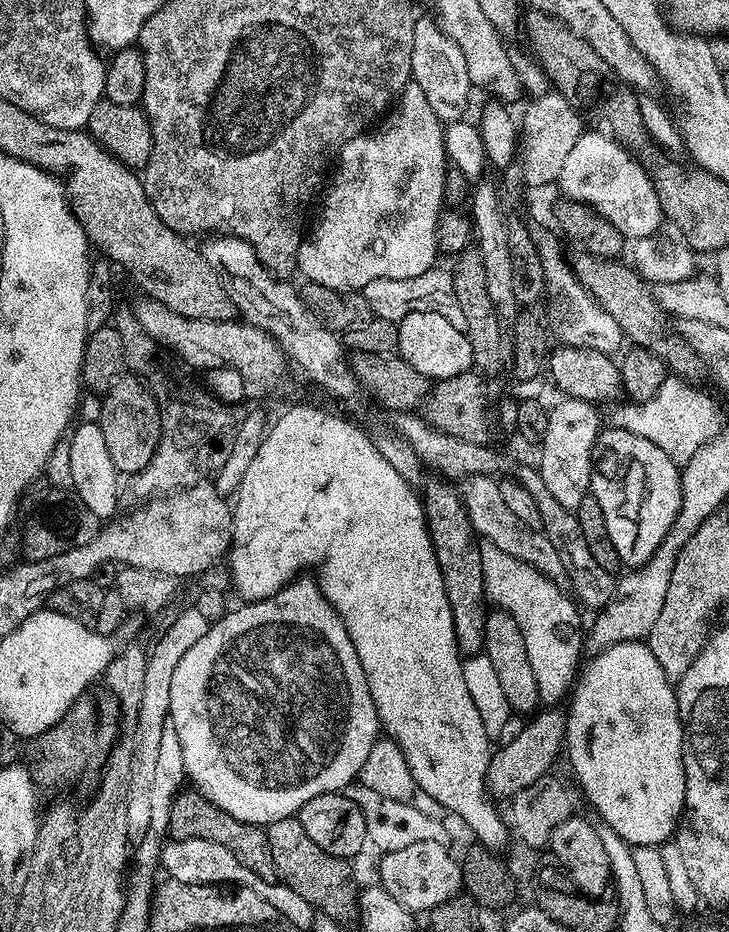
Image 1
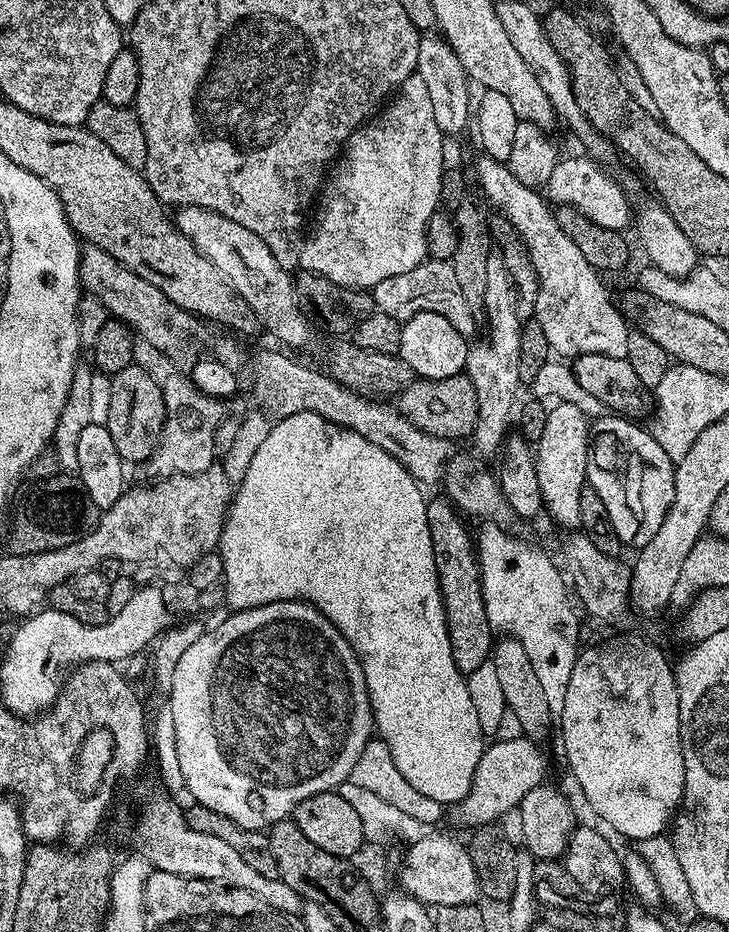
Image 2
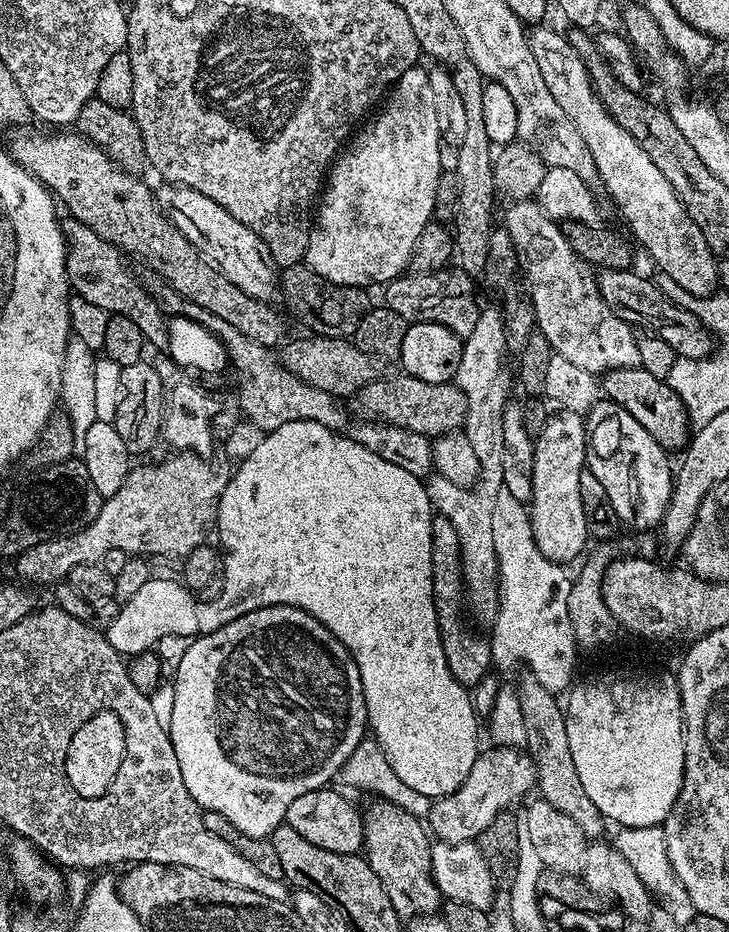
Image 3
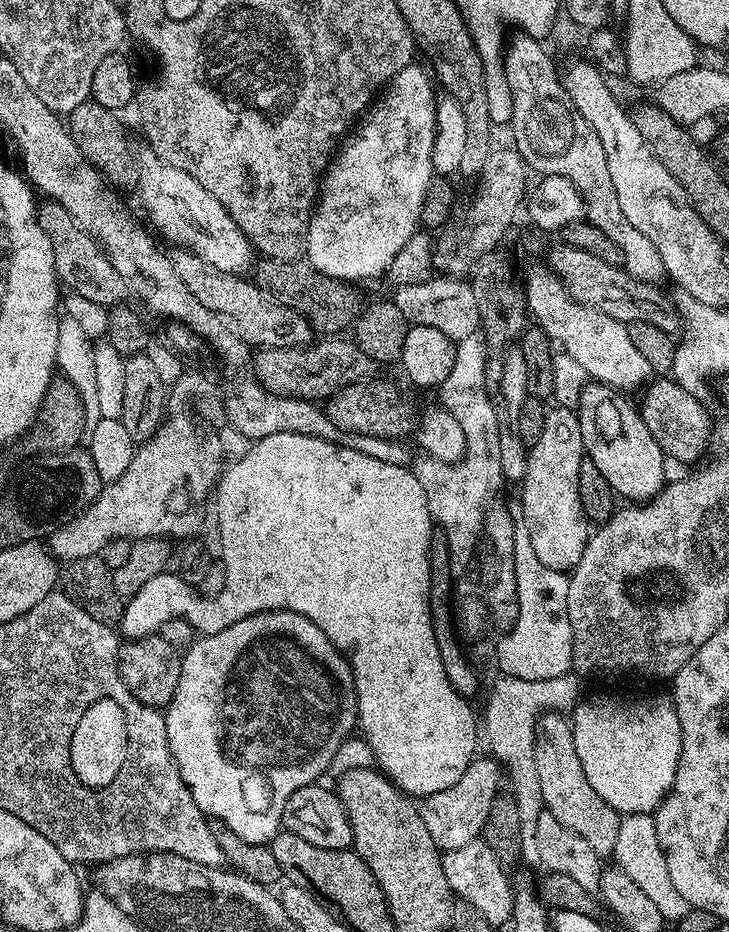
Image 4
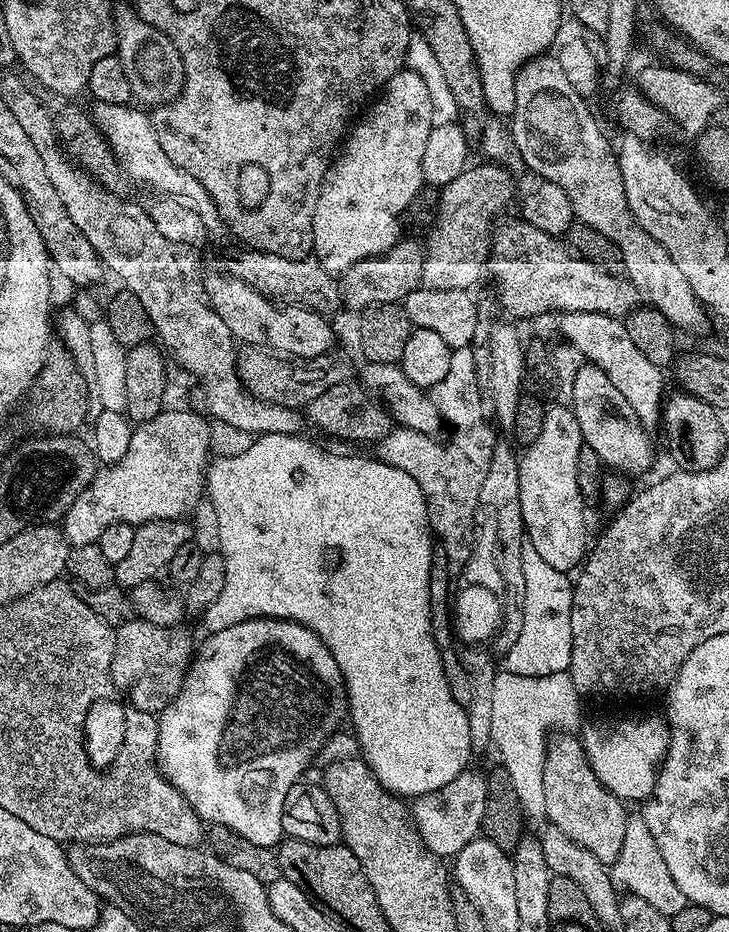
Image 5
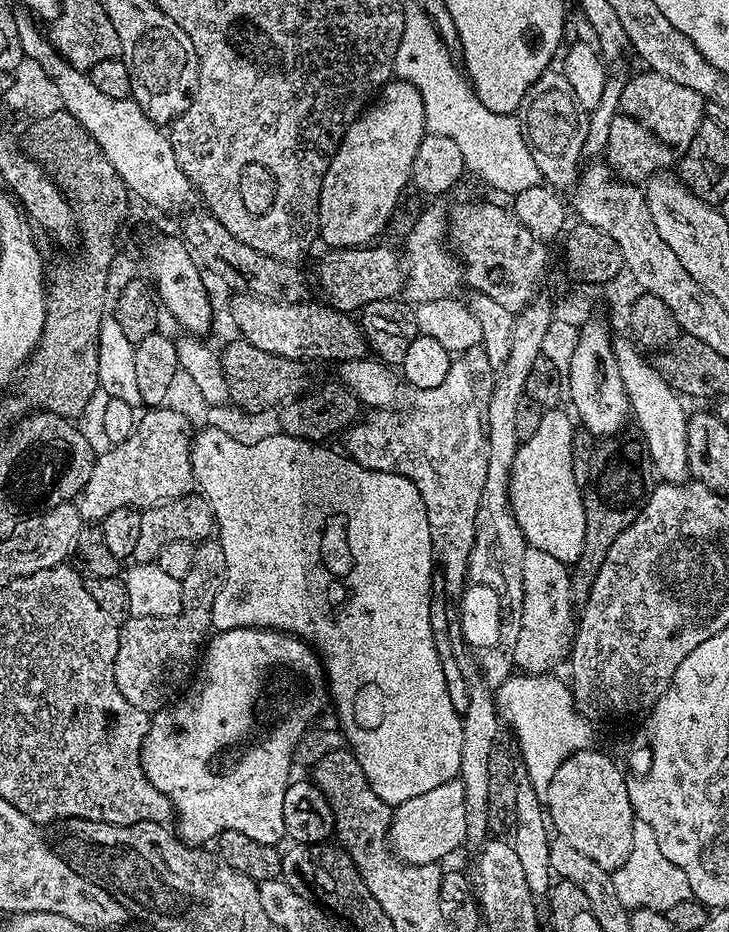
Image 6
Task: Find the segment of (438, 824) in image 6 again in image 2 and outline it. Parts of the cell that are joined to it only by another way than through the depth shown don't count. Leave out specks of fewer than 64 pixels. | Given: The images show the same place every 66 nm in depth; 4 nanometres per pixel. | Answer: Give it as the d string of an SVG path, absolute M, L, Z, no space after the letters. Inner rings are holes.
M523 734L509 740L493 739L485 747L478 762L478 770L474 770L474 782L470 782L466 798L462 798L460 803L455 805L457 818L462 823L469 824L472 830L476 830L481 826L491 825L488 824L491 820L506 815L511 808L512 811L519 809L522 798L526 798L530 790L545 783L544 771L548 768L548 760L540 747L537 741L530 740Z

